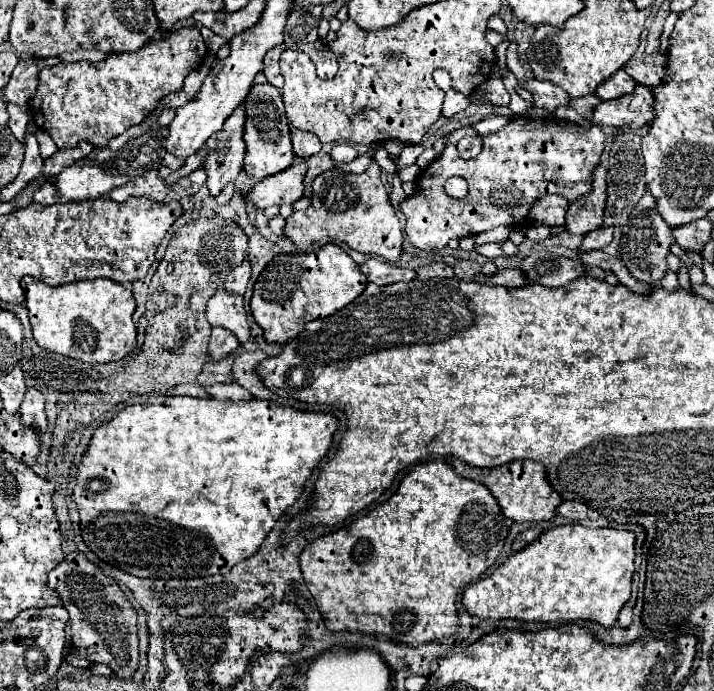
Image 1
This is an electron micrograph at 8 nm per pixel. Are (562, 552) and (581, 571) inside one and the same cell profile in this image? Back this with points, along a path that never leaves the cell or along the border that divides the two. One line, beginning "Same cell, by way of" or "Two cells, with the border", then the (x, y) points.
Same cell, by way of (570, 560)

